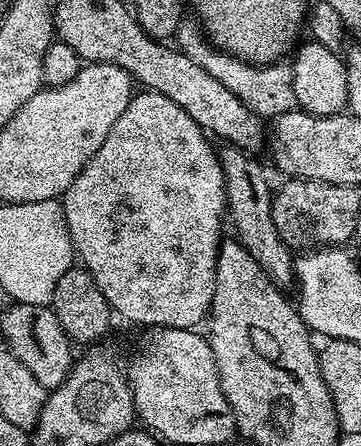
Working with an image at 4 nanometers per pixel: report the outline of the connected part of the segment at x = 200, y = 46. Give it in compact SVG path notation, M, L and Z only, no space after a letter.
M183 21L178 24L178 34L176 36L177 50L184 53L184 57L189 57L194 64L200 65L216 81L224 85L224 89L232 89L244 105L261 116L263 120L273 121L278 116L295 110L298 107L296 101L296 85L294 84L294 69L289 62L279 61L259 65L256 63L243 63L240 59L235 59L233 55L219 51L209 39L206 38L201 26L197 22Z

